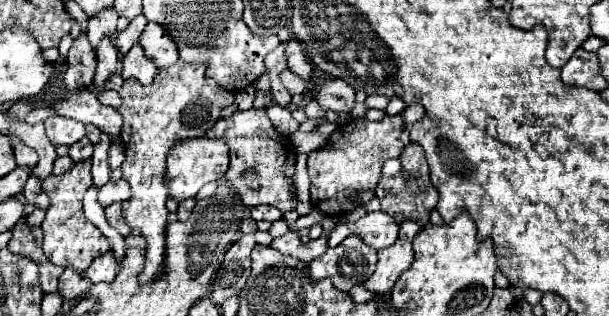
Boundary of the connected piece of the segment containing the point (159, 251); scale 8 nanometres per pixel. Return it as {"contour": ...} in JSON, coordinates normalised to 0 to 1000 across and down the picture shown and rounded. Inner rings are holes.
{"contour":[[[287,199],[284,212],[264,218],[255,237],[255,256],[245,275],[235,275],[222,250],[209,250],[195,288],[202,332],[195,339],[195,358],[202,364],[202,408],[199,408],[199,440],[205,465],[205,509],[202,509],[202,566],[215,585],[215,630],[199,642],[205,706],[215,725],[228,725],[232,750],[241,763],[238,788],[238,845],[228,870],[228,902],[241,902],[261,877],[271,870],[271,731],[274,731],[274,655],[271,636],[278,623],[274,592],[271,592],[271,503],[281,465],[287,465],[297,446],[307,440],[323,440],[333,434],[340,408],[350,402],[350,389],[360,377],[360,351],[373,332],[383,326],[383,301],[369,282],[363,282],[350,250],[337,244],[337,206],[333,199]]]}

